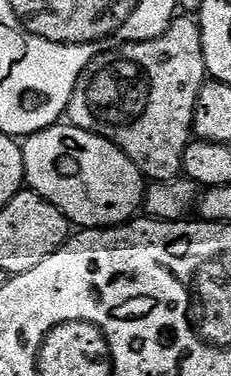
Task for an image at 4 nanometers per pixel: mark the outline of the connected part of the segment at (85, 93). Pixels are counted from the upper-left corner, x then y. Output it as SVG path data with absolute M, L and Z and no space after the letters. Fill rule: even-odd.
M192 18L173 20L157 40L137 44L123 44L110 52L103 52L81 74L74 94L68 103L67 123L97 136L104 136L118 146L149 181L174 180L184 167L184 151L193 139L198 94L206 83L204 51L199 23Z

